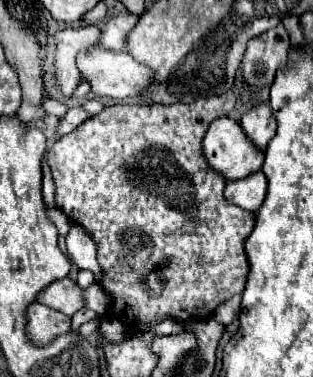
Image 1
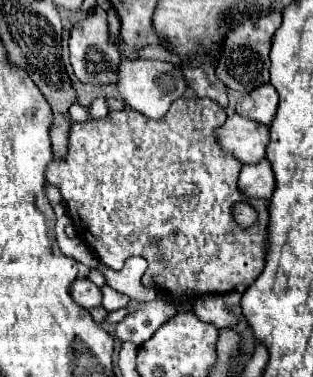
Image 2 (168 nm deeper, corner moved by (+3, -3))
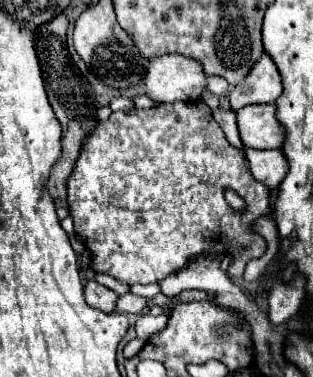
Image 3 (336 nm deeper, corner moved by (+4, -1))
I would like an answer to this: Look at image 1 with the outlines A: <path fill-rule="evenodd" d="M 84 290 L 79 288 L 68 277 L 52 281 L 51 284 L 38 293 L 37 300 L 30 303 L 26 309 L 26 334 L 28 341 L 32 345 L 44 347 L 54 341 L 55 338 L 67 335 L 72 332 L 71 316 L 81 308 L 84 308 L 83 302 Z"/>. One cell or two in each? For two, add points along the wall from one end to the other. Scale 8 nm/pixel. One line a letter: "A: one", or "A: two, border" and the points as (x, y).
A: two, border (36, 302), (41, 302), (70, 316)

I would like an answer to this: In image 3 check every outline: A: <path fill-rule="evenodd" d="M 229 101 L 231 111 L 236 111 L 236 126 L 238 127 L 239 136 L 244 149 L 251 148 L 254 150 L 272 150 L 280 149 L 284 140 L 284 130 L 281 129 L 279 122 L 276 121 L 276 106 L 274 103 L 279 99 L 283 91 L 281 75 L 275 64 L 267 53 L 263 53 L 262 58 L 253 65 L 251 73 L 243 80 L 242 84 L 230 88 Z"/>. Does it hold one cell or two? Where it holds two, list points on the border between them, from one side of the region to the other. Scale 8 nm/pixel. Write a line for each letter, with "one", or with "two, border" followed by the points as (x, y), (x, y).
A: two, border (273, 104), (249, 104), (235, 110)

